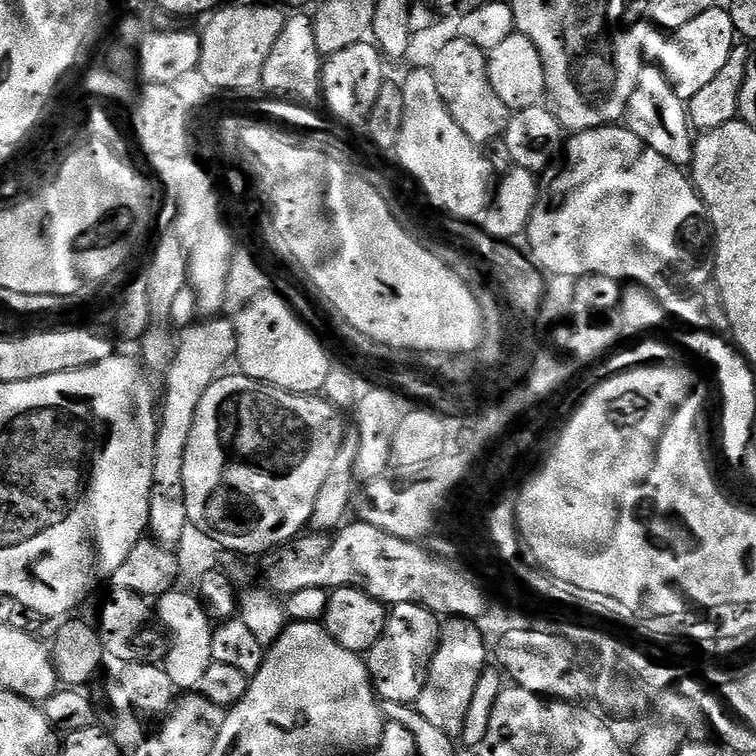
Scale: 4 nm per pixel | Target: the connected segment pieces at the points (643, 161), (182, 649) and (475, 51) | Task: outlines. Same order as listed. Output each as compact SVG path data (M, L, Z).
M626 126L571 133L566 140L563 160L564 169L537 200L528 223L526 241L532 247L531 259L545 273L569 278L606 274L606 278L639 286L644 280L656 276L656 272L676 256L676 244L672 244L672 240L676 240L680 220L692 216L692 212L700 212L704 204L685 169L662 158L658 150L650 150L650 146Z
M173 590L162 594L155 601L154 616L164 623L166 631L172 635L172 641L168 644L168 653L162 659L162 666L166 674L170 674L170 682L174 682L177 690L199 689L202 678L206 675L206 669L213 664L210 654L210 638L214 621L206 614L204 603L199 595L189 592Z
M453 38L437 50L430 67L438 85L438 94L442 94L442 102L446 102L454 122L466 130L475 144L488 146L491 140L499 141L508 125L510 109L502 98L498 98L498 94L494 94L494 86L490 86L488 58L484 49L474 46L474 42L469 40Z

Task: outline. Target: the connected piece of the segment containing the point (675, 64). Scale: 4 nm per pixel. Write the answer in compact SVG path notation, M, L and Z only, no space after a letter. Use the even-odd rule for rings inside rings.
M717 6L698 14L698 18L690 18L686 26L675 29L667 37L658 67L666 74L670 86L674 86L674 94L687 102L721 72L722 66L726 66L726 58L730 58L737 44L738 33L731 11Z

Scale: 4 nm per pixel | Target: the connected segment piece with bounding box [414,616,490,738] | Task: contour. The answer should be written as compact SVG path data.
M453 616L441 623L440 644L430 662L426 686L422 686L422 694L418 694L414 705L422 718L438 726L438 730L446 730L453 738L462 734L478 678L490 660L490 644L484 641L484 632L478 625L476 620L466 620L463 616Z

